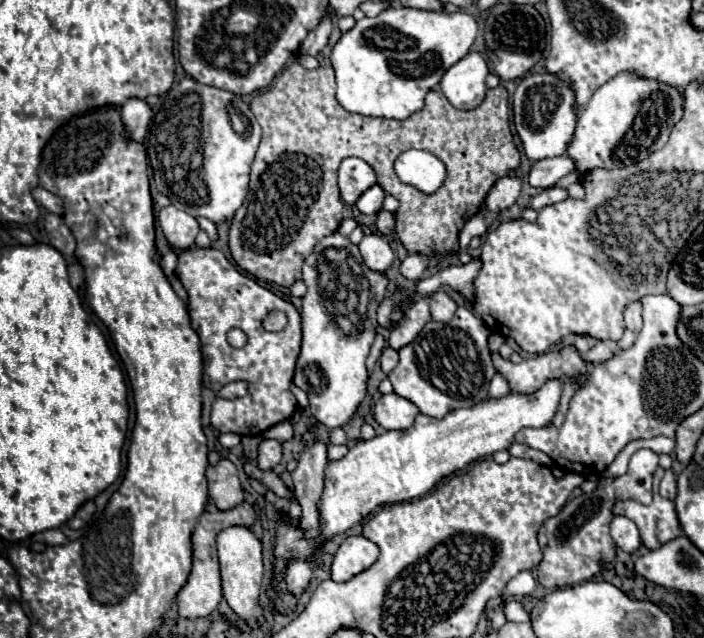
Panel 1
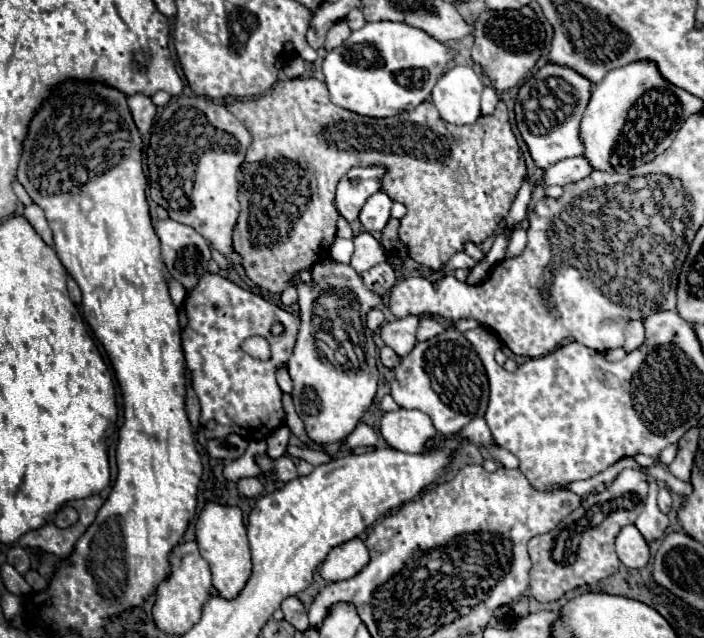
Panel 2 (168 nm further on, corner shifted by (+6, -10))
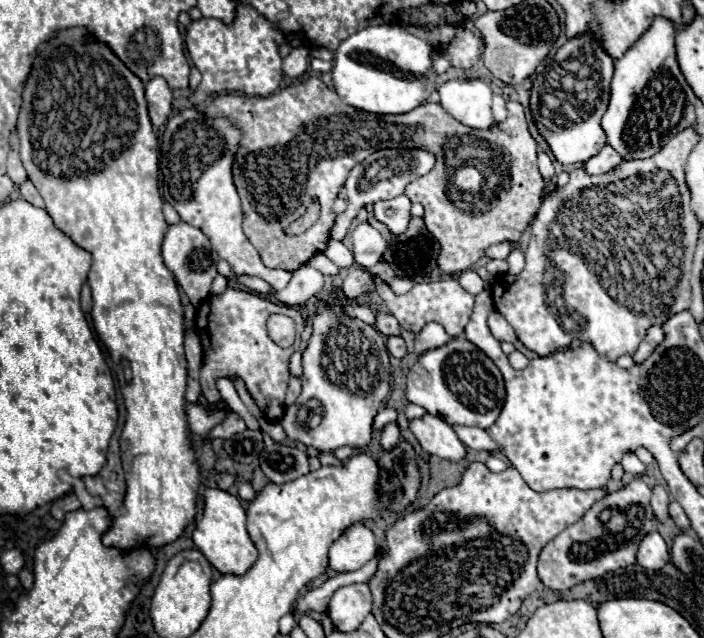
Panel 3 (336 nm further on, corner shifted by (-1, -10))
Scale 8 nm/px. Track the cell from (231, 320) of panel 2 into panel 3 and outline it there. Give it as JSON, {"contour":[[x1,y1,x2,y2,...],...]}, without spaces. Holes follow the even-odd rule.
{"contour":[[226,288,224,294,210,296,208,300,204,300,196,312,196,334,200,336,202,352,204,352,202,368,200,368,200,384,206,402,220,404,222,396,216,388,216,382,220,378,228,378,232,382,236,378,242,378,248,394,258,404,262,414,270,422,280,422,280,418,284,416,284,396,290,380,288,358,292,352,300,348,300,334,304,332,304,326,306,322,298,310,284,304,274,304,252,292],[274,312,282,312,294,318,298,326,296,342,290,348,280,348,266,332,266,320]]}

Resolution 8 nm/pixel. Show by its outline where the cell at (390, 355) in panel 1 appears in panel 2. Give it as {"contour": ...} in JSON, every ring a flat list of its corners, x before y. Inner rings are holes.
{"contour":[[383,346,383,348,381,348,381,362,383,362,387,368,395,368,395,366,399,364,399,356,395,354,393,348]]}

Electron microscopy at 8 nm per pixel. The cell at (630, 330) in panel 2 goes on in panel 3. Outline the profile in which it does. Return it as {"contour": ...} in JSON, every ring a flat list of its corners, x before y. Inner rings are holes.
{"contour":[[652,326,652,328,648,328,644,340,640,342,638,350,636,350,634,356,632,356,634,362,642,362,642,360,646,360,646,358,650,356,650,352,652,352,662,340,664,340,664,332,662,332,660,326]]}

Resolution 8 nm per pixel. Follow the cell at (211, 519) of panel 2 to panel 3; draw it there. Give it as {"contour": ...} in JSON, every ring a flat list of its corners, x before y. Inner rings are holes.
{"contour":[[208,488,204,492,202,520,198,522,192,538,194,538,194,544,198,546,198,550,208,558,208,562,220,574,244,576,244,572,248,572,248,568,252,568,252,564,256,564,258,552,246,532,246,512,236,496,232,496,220,488]]}

